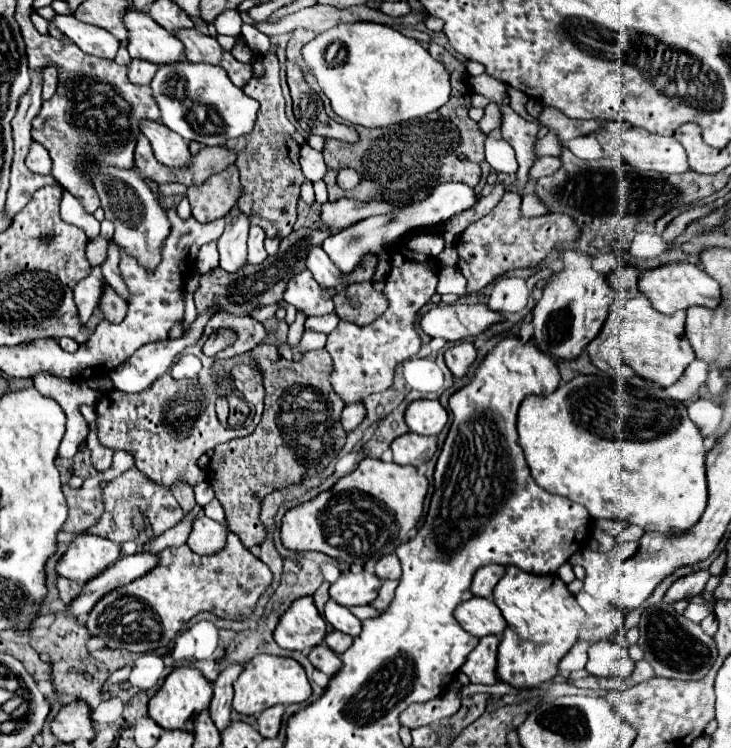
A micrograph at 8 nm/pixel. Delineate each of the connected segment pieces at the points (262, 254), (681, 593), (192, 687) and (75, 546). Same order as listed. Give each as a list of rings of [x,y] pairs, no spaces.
[[[250,228],[250,238],[248,238],[248,264],[260,264],[266,260],[266,250],[264,250],[264,238],[266,234],[258,228]]]
[[[698,570],[698,572],[692,572],[690,576],[684,576],[684,578],[676,580],[670,586],[670,590],[666,592],[664,602],[666,604],[674,604],[678,600],[688,600],[688,598],[694,598],[694,596],[702,594],[708,578],[710,578],[708,570]]]
[[[174,668],[164,680],[158,694],[148,704],[148,714],[166,730],[188,730],[194,732],[194,716],[208,710],[212,700],[212,686],[196,668]]]
[[[82,534],[70,544],[68,552],[62,556],[56,568],[60,576],[86,584],[88,580],[116,564],[120,556],[122,556],[120,544],[110,542],[106,538]]]

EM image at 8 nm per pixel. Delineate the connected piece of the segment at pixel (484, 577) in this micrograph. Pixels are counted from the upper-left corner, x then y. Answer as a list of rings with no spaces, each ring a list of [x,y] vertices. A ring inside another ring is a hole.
[[[488,564],[482,566],[476,574],[474,574],[474,582],[472,582],[472,594],[474,596],[482,596],[482,598],[490,598],[494,586],[498,584],[498,580],[506,574],[504,566],[498,564]]]

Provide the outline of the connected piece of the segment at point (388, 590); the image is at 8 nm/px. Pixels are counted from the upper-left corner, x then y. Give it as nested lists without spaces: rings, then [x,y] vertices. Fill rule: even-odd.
[[[384,580],[382,582],[382,588],[380,588],[380,592],[378,592],[378,598],[374,600],[374,608],[378,608],[380,612],[382,610],[386,610],[390,604],[392,604],[392,600],[394,600],[394,590],[396,590],[396,586],[398,586],[398,580]]]

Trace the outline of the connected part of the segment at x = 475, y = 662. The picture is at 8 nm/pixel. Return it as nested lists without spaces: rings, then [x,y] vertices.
[[[484,636],[480,638],[478,646],[466,662],[462,664],[460,672],[468,676],[472,684],[496,684],[496,648],[498,648],[498,638],[496,636]]]

